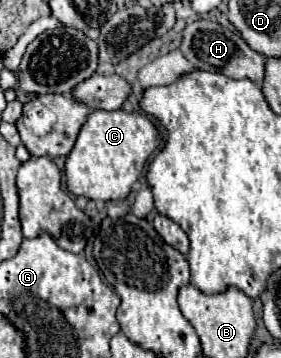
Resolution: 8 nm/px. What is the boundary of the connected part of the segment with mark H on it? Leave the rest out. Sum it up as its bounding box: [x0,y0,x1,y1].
[181,18,265,84]

